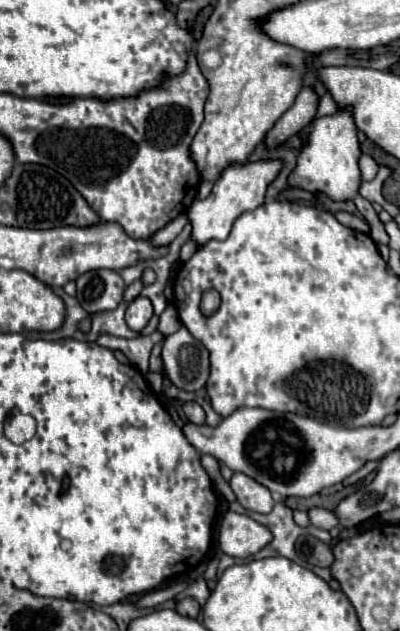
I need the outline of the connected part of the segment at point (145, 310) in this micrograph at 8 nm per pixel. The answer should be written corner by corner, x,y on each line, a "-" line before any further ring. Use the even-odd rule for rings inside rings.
137,296
125,310
125,322
135,332
141,332
149,324
151,316
153,316
151,302
147,298
143,298
143,296

